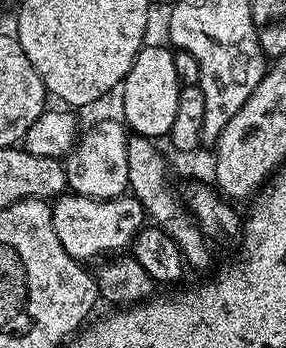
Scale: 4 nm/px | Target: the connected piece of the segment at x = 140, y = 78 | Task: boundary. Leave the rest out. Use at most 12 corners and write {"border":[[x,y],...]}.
{"border":[[142,46],[119,88],[128,130],[168,136],[181,78],[168,46]]}

